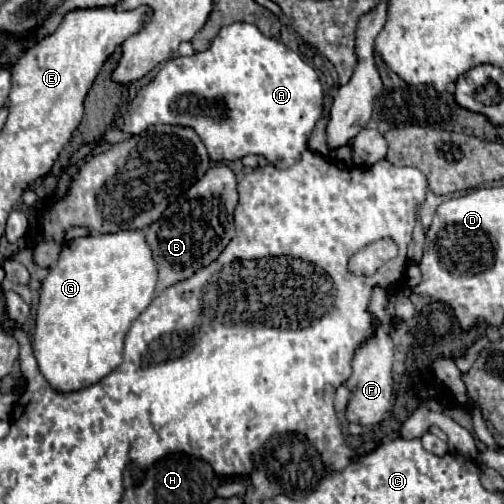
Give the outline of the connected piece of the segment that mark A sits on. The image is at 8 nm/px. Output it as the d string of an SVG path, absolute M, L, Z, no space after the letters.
M231 23L227 27L223 27L217 37L213 39L211 47L207 51L201 51L201 53L195 53L191 57L177 57L177 59L171 59L167 61L161 71L155 75L155 79L151 83L147 83L137 95L135 99L131 101L127 113L115 121L115 127L123 133L129 133L129 135L137 135L141 131L145 131L149 125L161 125L161 123L167 123L167 125L183 125L183 127L193 127L197 131L197 135L203 139L209 155L213 161L221 163L221 161L235 161L235 159L243 159L245 155L263 155L271 165L279 167L279 169L285 169L285 167L291 167L299 161L299 155L303 149L307 149L307 139L315 127L315 123L321 119L323 115L323 87L321 87L321 81L319 81L319 75L315 73L313 67L309 67L295 51L291 51L287 45L283 45L281 41L273 39L273 37L265 37L255 25L251 23Z

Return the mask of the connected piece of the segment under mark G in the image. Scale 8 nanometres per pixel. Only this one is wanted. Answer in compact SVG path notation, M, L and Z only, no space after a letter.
M143 229L105 235L95 233L63 245L59 261L53 269L49 269L39 289L39 307L33 335L33 353L43 377L51 383L51 387L57 391L77 391L109 375L121 363L123 337L127 335L131 323L149 307L153 299L155 283L157 263Z

